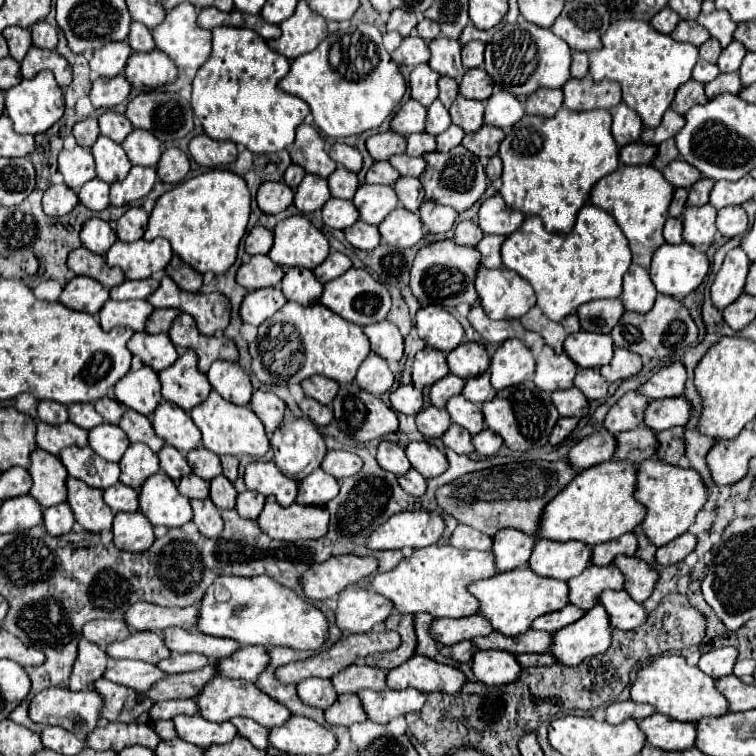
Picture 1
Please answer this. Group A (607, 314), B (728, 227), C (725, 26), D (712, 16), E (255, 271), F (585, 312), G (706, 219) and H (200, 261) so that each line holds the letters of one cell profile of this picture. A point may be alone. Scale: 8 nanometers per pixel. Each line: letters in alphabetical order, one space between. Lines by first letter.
A F
B
C D
E
G
H

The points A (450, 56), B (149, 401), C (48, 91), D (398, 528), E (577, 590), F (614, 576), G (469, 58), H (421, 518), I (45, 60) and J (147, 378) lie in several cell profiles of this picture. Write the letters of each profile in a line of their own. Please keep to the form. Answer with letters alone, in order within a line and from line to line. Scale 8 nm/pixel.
A
B J
C
D H
E F
G
I

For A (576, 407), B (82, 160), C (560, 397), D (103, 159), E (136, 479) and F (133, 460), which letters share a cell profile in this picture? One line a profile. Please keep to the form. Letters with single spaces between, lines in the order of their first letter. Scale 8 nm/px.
A C
B
D
E F

